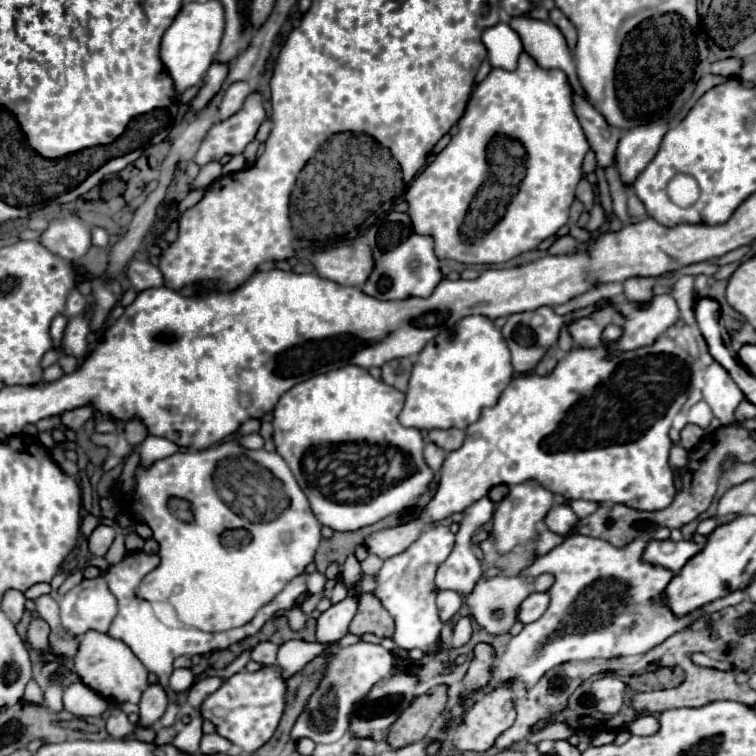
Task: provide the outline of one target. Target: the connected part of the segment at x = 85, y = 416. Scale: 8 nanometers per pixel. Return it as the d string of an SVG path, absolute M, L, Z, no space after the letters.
M84 405L84 407L78 407L78 409L72 409L72 411L66 411L60 419L66 427L70 429L78 429L84 421L88 421L90 417L94 415L94 407L92 405Z

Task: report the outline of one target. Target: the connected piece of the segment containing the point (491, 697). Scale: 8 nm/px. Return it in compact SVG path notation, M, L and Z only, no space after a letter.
M500 687L492 693L482 695L474 707L462 717L456 731L448 733L448 739L458 751L490 749L494 739L508 729L516 719L514 693Z

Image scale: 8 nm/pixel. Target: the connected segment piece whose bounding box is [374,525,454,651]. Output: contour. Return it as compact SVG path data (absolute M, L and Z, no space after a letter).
M434 525L426 529L418 541L414 541L404 553L394 555L384 561L382 569L378 571L378 589L376 597L382 601L382 605L392 613L396 631L394 631L394 643L400 649L424 649L432 645L442 629L438 611L436 611L436 585L434 585L434 573L436 563L442 563L454 547L454 533L444 525Z

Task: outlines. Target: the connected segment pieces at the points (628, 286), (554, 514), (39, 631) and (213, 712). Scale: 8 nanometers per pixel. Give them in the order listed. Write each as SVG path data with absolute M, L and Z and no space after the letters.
M632 277L632 279L624 281L624 297L630 301L646 303L652 297L652 285L654 285L654 279Z
M566 503L552 505L548 515L544 517L546 527L554 533L560 533L560 535L566 535L576 525L576 521L578 521L578 517L572 513L572 509Z
M32 619L28 629L28 641L34 649L46 651L48 647L48 625L42 619Z
M262 665L258 671L240 671L226 679L214 693L210 693L198 707L202 719L216 727L216 733L238 745L246 753L254 753L272 737L286 707L286 679L280 667Z

